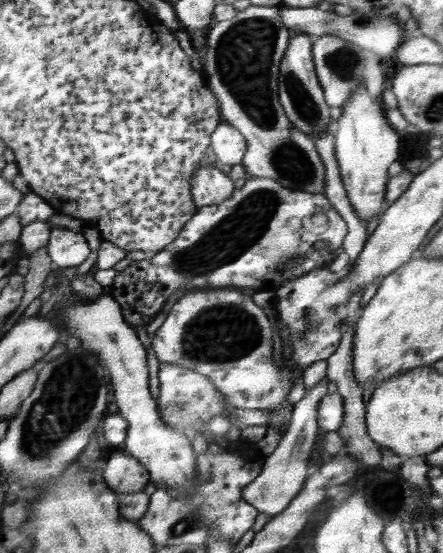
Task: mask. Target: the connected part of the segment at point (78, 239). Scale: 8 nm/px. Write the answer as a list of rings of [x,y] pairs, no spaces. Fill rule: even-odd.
[[[65,227],[51,228],[46,248],[49,258],[60,268],[78,267],[90,254],[83,232],[73,232]]]

